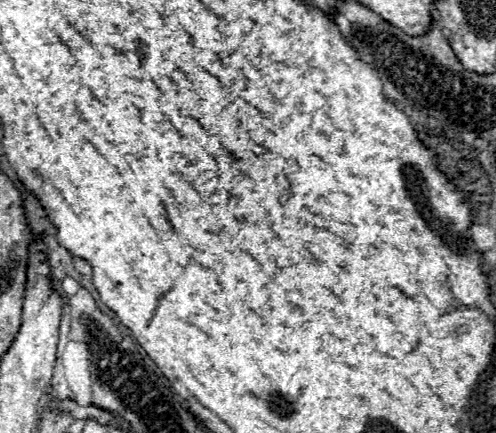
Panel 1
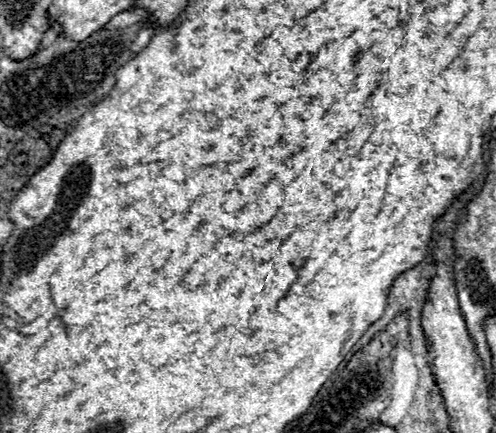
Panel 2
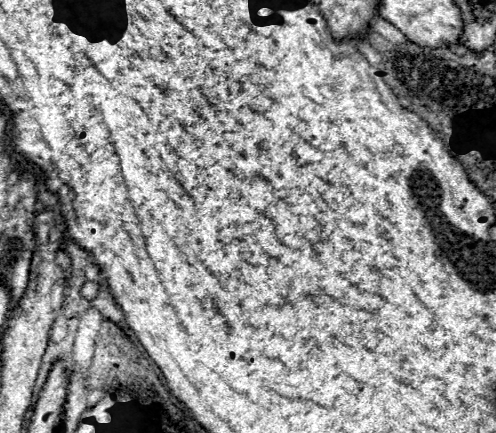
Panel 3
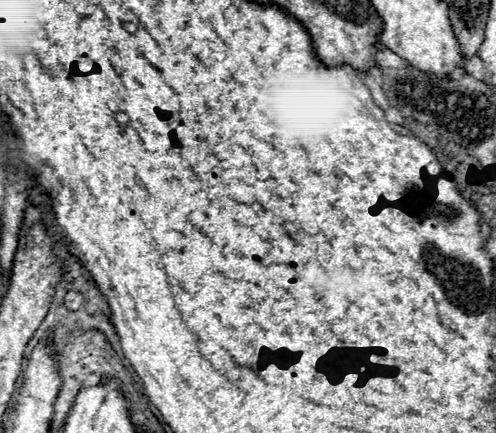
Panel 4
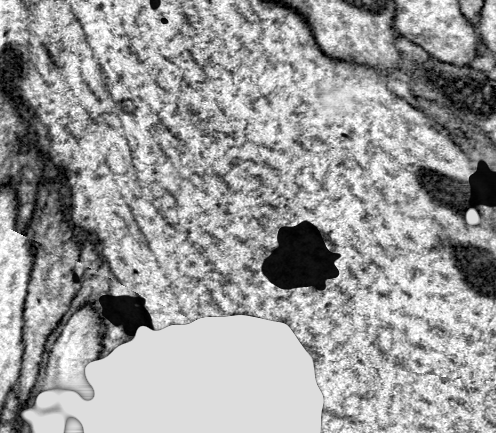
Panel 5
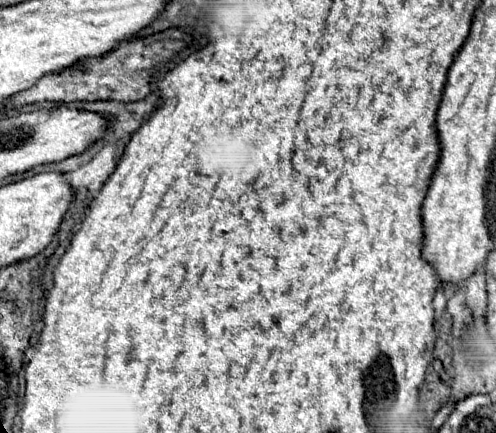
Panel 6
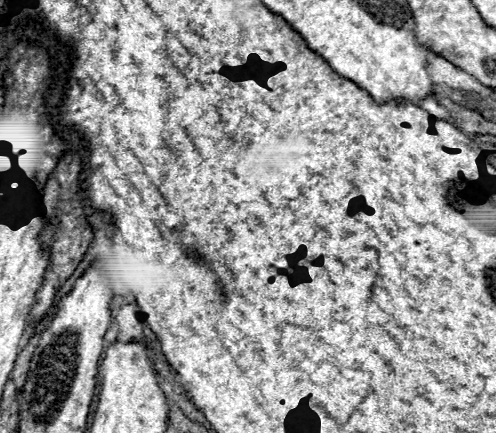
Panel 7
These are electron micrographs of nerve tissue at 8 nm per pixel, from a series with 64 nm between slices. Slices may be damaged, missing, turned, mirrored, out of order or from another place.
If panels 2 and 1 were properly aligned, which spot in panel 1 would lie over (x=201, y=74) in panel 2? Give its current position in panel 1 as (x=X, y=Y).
(x=297, y=74)

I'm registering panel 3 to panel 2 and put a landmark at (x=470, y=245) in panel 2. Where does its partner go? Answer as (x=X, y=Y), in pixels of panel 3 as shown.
(x=17, y=227)

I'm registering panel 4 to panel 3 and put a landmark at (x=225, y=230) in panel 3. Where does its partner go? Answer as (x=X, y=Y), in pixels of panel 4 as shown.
(x=209, y=242)

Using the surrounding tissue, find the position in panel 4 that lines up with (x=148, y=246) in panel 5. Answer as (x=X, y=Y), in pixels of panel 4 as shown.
(x=139, y=259)

